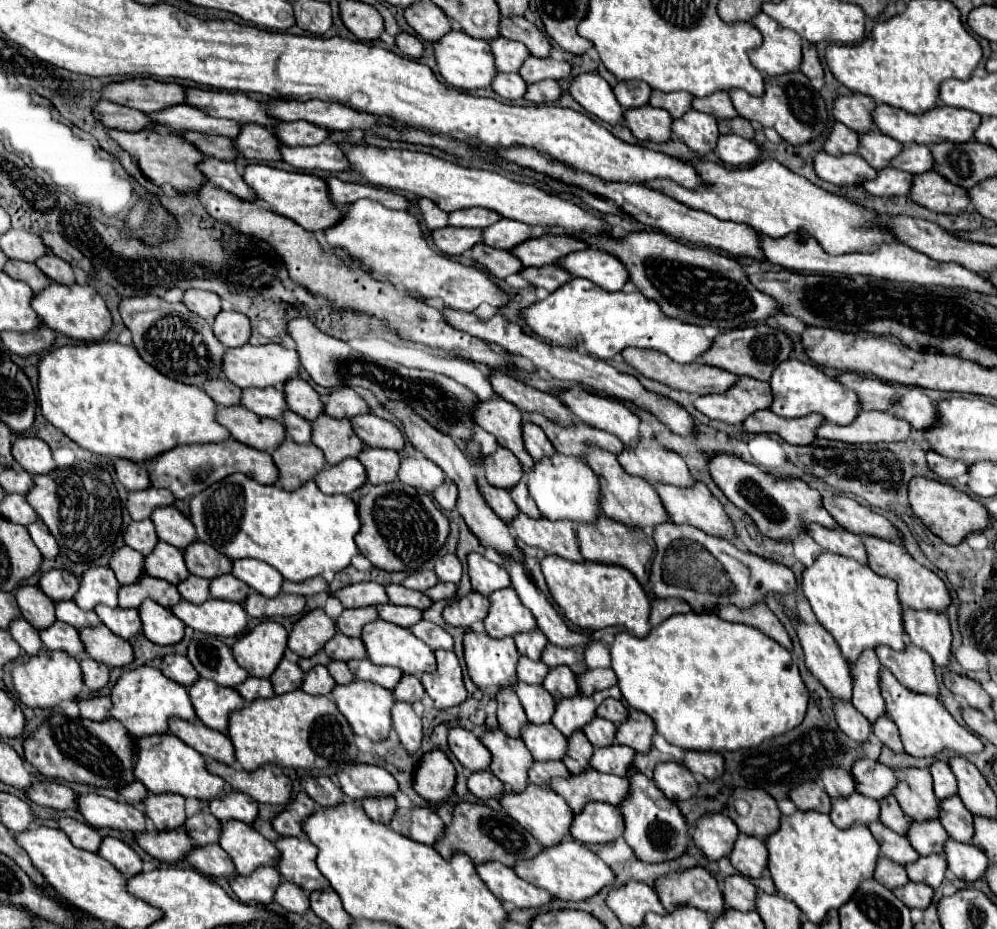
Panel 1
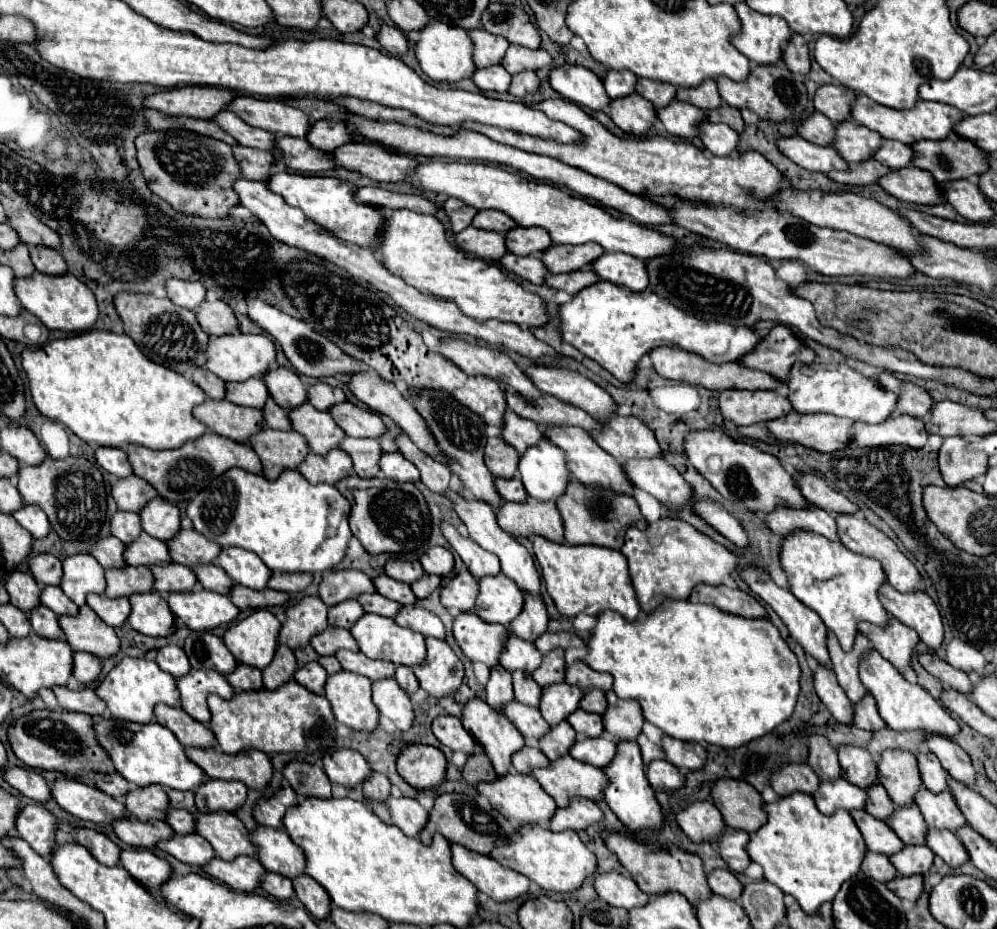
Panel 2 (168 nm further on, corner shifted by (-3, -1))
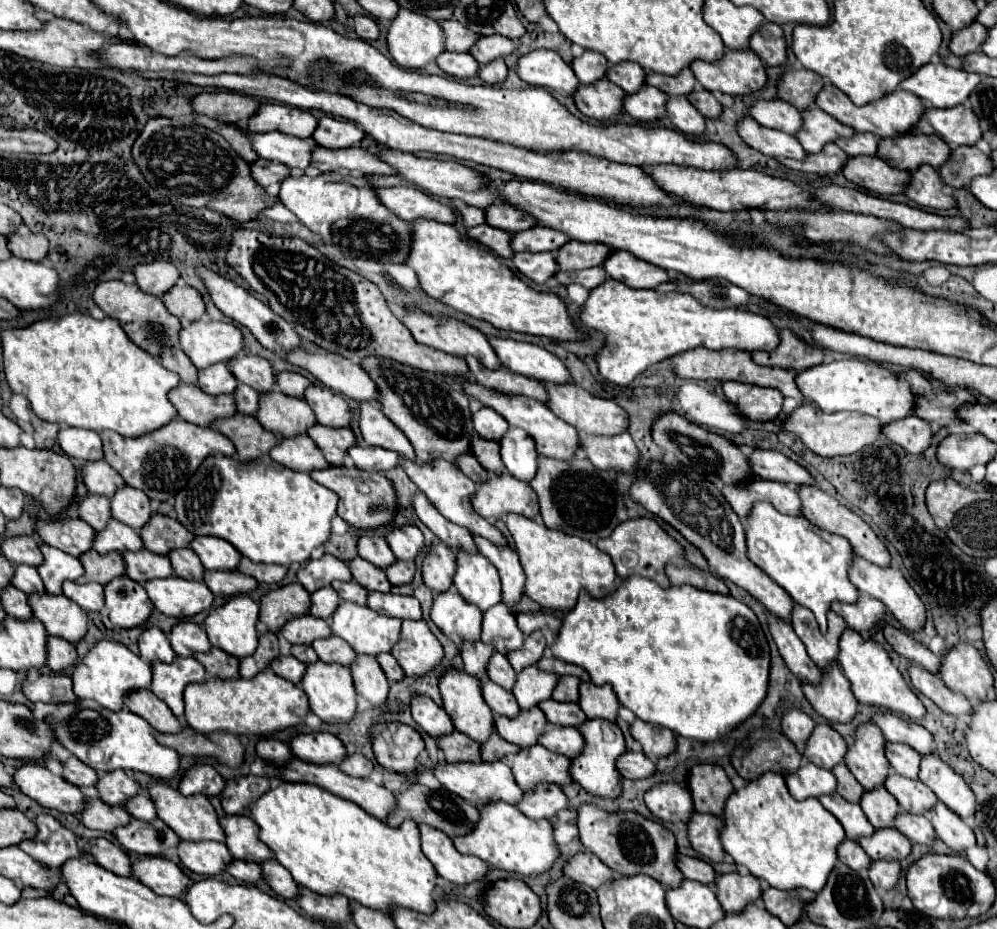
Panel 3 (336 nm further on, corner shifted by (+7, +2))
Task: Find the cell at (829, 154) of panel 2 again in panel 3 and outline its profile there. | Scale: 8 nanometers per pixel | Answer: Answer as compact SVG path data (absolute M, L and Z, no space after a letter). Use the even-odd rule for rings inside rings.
M750 116L738 120L738 134L750 148L772 158L786 156L802 160L806 156L806 152L802 150L802 146L798 146L798 140L794 136L784 134L780 130L764 128Z

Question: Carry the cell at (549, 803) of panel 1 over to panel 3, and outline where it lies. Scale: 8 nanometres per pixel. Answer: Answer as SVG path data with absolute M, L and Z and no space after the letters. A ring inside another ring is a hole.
M446 762L434 766L434 778L450 792L462 796L466 802L472 802L476 808L484 806L484 802L490 800L504 800L508 804L516 804L518 798L522 798L522 790L514 782L514 776L510 774L510 766L504 762Z

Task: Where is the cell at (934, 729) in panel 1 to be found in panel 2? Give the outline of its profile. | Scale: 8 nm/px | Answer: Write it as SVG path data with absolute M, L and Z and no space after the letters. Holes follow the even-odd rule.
M870 651L866 659L860 663L860 679L866 685L866 689L874 695L878 703L880 717L886 721L886 725L894 731L924 731L930 735L942 735L942 737L954 737L960 733L960 725L954 717L948 715L948 711L918 683L908 683L896 667L880 657L876 651Z

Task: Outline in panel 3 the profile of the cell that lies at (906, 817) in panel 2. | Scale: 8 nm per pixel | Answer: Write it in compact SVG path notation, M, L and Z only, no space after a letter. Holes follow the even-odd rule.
M884 786L866 790L858 804L874 828L890 828L894 824L894 814L900 812L892 794L888 794Z

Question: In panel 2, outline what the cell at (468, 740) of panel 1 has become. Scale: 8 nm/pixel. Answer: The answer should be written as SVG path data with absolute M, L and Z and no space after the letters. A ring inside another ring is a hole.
M442 715L432 723L432 731L436 735L436 739L450 747L452 751L462 751L466 755L474 753L476 741L474 737L464 729L462 721L458 717L450 717L450 715Z

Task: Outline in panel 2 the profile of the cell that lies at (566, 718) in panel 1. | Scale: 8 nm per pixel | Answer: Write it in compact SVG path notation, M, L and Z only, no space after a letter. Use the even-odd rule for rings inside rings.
M568 683L550 685L548 689L542 689L540 713L554 727L560 721L566 721L568 715L572 715L576 709L580 709L582 697L584 697L584 691L576 689L574 685L568 685Z

